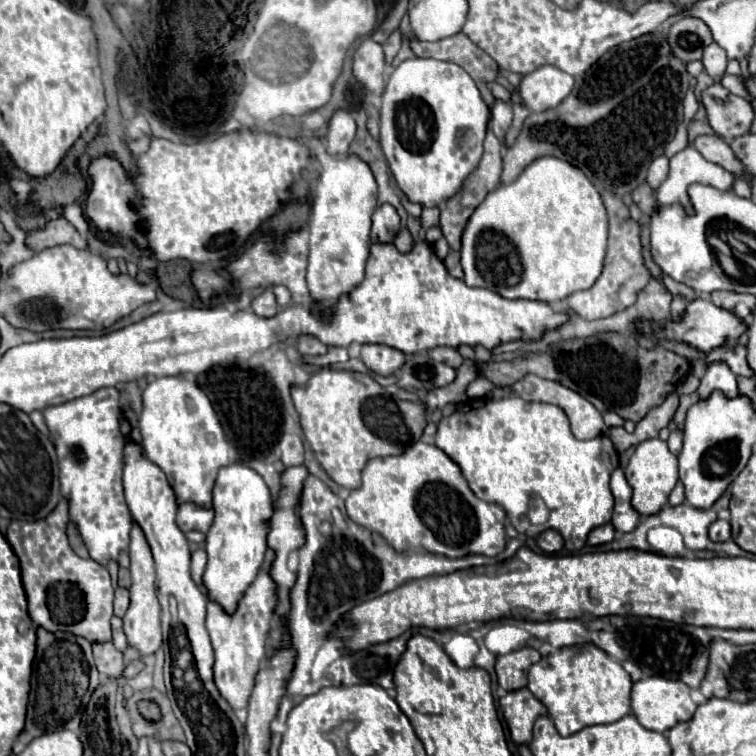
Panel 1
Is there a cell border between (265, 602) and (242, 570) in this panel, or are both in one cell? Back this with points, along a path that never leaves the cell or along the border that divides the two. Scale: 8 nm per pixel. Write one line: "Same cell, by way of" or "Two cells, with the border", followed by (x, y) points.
Two cells, with the border (208, 601), (216, 602), (227, 614), (234, 614), (247, 588), (255, 581), (268, 549)

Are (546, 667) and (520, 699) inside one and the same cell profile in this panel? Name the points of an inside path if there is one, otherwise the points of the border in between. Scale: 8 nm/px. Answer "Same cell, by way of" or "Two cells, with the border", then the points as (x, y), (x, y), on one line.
Two cells, with the border (527, 687), (531, 694), (545, 705), (548, 715)

